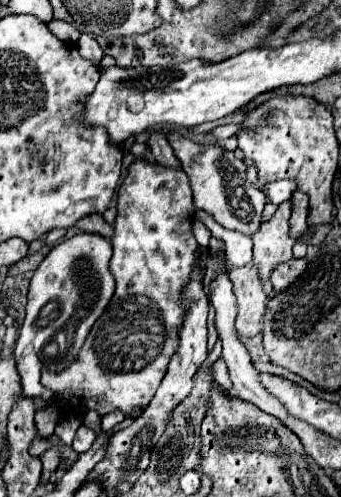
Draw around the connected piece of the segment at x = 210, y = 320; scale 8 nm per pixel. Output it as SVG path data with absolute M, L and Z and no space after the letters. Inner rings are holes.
M209 302L209 313L207 318L207 327L208 327L208 342L207 349L210 353L217 342L217 338L219 338L219 334L217 334L217 328L215 328L215 308L213 308L211 302Z

